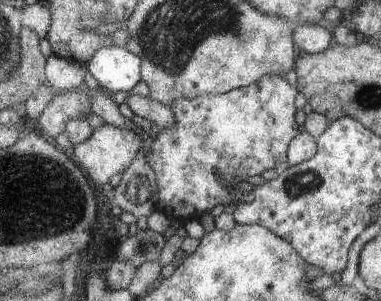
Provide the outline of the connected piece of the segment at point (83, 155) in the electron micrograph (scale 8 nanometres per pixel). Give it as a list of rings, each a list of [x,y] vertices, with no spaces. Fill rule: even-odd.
[[[103,123],[91,132],[87,140],[72,146],[70,153],[81,165],[81,169],[89,173],[91,181],[103,184],[107,183],[109,178],[116,173],[125,173],[125,169],[133,161],[135,154],[142,150],[142,145],[145,145],[145,134],[134,133],[128,129],[119,129]]]

